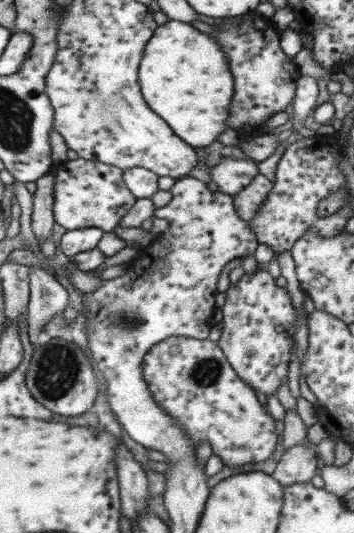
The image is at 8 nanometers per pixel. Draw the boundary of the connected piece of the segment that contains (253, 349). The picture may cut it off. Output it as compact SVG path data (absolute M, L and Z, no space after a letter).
M267 268L244 273L243 277L226 290L226 301L221 308L221 336L218 345L237 375L254 391L267 397L277 394L282 383L287 383L287 370L297 331L297 311L285 287L279 287Z

